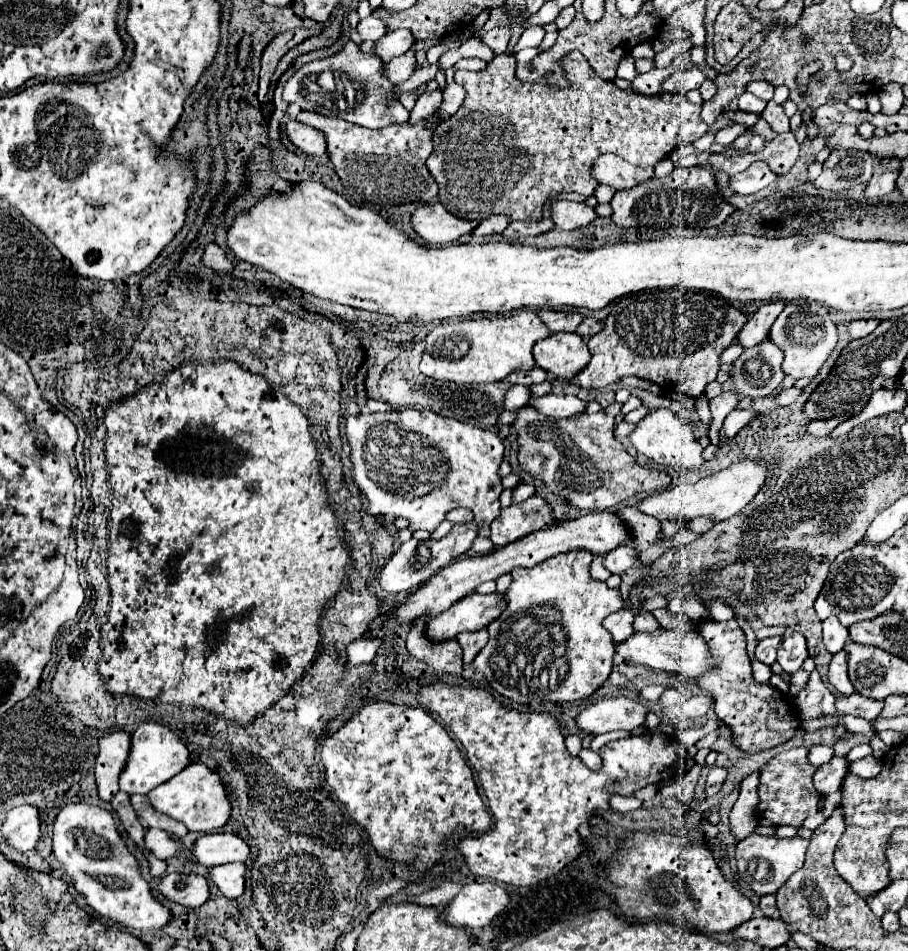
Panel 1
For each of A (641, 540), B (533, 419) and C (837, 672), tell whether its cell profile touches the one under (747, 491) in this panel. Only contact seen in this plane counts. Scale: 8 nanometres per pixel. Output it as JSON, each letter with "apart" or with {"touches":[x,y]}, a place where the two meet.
{"A":{"touches":[647,514]},"B":{"touches":[659,489]},"C":"apart"}

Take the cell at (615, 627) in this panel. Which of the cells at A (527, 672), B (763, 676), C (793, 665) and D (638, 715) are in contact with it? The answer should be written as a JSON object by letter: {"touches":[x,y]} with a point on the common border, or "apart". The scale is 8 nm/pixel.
{"A":{"touches":[606,628]},"B":"apart","C":"apart","D":"apart"}

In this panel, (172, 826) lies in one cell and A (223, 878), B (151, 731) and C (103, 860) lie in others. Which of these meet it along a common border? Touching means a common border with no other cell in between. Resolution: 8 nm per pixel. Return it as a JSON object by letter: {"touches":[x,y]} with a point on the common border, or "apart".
{"A":"apart","B":{"touches":[138,793]},"C":"apart"}

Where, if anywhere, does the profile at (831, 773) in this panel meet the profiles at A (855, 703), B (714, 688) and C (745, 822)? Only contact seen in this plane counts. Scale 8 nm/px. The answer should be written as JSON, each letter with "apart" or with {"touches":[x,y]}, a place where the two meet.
{"A":"apart","B":"apart","C":"apart"}

